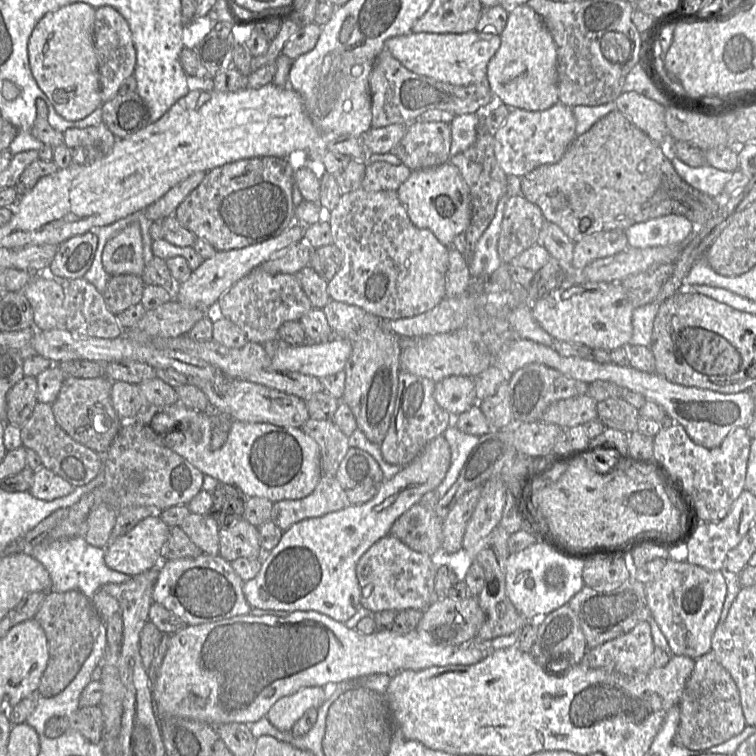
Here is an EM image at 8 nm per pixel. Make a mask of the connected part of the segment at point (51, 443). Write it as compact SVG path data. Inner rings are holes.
M38 402L25 424L21 427L22 445L34 450L43 467L51 470L72 486L80 487L93 480L103 468L103 455L74 441L56 422L52 404Z

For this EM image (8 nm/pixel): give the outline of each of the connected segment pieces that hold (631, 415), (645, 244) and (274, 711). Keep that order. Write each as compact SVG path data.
M608 398L597 402L598 419L605 428L617 429L627 434L637 430L639 409L622 398Z
M669 214L636 223L625 230L628 247L648 248L665 245L683 245L693 223L683 215Z
M311 686L278 699L267 713L270 723L281 731L291 731L295 722L310 708L318 708L331 687Z

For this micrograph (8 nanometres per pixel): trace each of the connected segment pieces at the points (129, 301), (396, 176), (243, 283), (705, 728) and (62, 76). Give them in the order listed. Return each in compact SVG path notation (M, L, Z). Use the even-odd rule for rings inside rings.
M122 274L111 276L103 293L105 303L115 315L141 303L145 288L141 276Z
M386 161L367 163L361 188L365 191L397 191L399 186L411 175L412 171L403 163L393 165Z
M256 268L236 282L219 298L215 312L236 324L245 333L248 341L266 344L279 340L277 335L278 329L284 322L299 321L312 308L309 298L295 275L270 274L261 268Z
M711 650L695 659L694 669L686 681L679 706L680 723L674 744L690 750L721 744L742 732L747 725L737 685Z
M77 2L49 12L28 41L31 73L55 111L68 121L82 120L102 105L94 45L95 11L89 4Z

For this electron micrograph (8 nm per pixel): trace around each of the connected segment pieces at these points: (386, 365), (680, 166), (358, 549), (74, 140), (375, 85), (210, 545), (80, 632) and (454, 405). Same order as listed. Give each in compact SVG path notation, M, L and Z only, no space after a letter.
M330 300L322 308L322 311L324 312L324 314L326 316L327 322L328 322L331 330L333 331L335 338L341 338L341 339L347 340L350 343L351 349L352 349L351 354L345 364L345 367L344 367L344 371L346 374L346 380L345 380L345 390L344 390L344 394L343 394L341 402L348 405L348 407L350 408L350 410L352 411L352 413L355 417L358 429L364 433L366 438L374 444L381 445L382 441L384 440L384 438L387 434L387 431L388 431L388 428L390 425L390 420L391 420L391 417L392 417L392 414L394 411L394 407L395 407L396 397L397 397L398 375L399 375L399 371L400 371L400 355L402 352L402 348L400 346L400 339L410 339L410 338L399 337L392 332L385 331L381 327L381 322L382 322L382 320L391 320L391 319L381 319L373 314L366 312L365 310L363 310L360 307L355 306L355 305L349 305L349 304L346 304L343 302Z
M672 157L670 161L689 185L712 197L723 197L724 186L731 179L732 172L716 169L709 164L692 167L677 157Z
M443 435L431 440L421 453L391 479L384 480L376 495L364 504L348 505L322 517L304 519L283 531L279 543L262 556L258 574L242 586L251 608L294 611L316 611L338 622L345 623L360 607L361 590L356 575L356 565L361 556L379 539L390 535L393 523L422 496L435 490L444 480L451 464L450 446Z
M103 124L83 129L69 128L63 133L63 141L68 148L82 147L86 150L86 163L94 163L108 156L116 140Z
M383 49L375 59L369 76L372 119L371 127L391 124L408 125L432 109L444 110L454 116L466 113L482 113L494 102L494 96L486 82L470 85L453 85L414 73L404 67L389 50Z
M189 513L179 527L202 553L219 554L220 527L210 514Z
M70 590L47 592L34 619L46 633L49 650L48 664L41 677L38 691L42 697L52 697L67 687L89 656L99 633L102 618L91 599L78 590Z
M449 376L435 383L434 399L452 416L458 416L477 404L473 377Z

